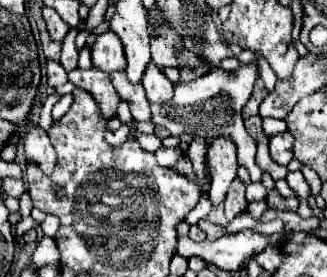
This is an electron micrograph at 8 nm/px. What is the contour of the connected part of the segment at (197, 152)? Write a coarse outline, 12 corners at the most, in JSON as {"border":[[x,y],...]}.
{"border":[[194,137],[188,147],[188,157],[196,179],[210,181],[204,169],[206,141]]}

